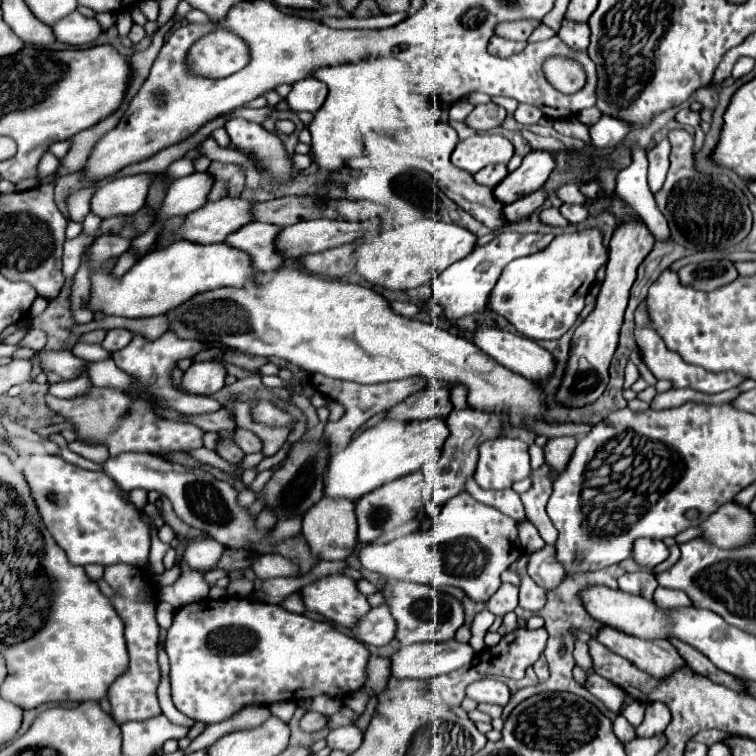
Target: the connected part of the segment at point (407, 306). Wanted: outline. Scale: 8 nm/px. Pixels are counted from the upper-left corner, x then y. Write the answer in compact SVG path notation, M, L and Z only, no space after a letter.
M394 301L392 303L392 311L396 311L402 317L414 317L418 313L418 307L414 303L402 303L402 301Z

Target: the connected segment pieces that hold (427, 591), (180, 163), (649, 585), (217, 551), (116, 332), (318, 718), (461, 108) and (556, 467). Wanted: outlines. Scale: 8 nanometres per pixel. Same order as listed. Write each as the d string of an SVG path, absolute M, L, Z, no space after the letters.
M388 579L386 585L390 587L390 597L386 599L386 605L390 607L390 613L398 623L396 637L400 647L408 647L412 643L422 643L422 641L448 641L464 623L464 607L450 593L438 591L424 583L420 585L420 583L398 581L398 579L394 581Z
M184 157L184 159L178 159L174 161L170 167L168 167L168 177L174 181L174 179L180 179L180 177L186 177L186 175L192 175L196 169L194 169L194 163L192 159Z
M636 571L636 573L624 573L618 579L618 587L622 591L626 591L626 593L642 595L646 599L652 599L652 593L658 587L658 583L656 583L652 573L648 573L648 571Z
M214 539L196 541L186 547L182 559L188 563L188 567L202 571L202 569L210 569L220 559L222 551L224 551L224 547L220 543L216 543Z
M110 329L110 331L106 333L106 339L102 341L102 347L104 347L106 351L114 353L114 351L124 349L124 347L130 343L130 339L132 339L132 333L130 333L128 329Z
M308 711L302 719L300 719L300 729L306 731L306 733L312 733L312 731L320 731L324 725L326 725L328 717L326 715L320 715L320 713L314 713L314 711Z
M456 101L450 111L448 111L448 117L450 121L464 121L472 111L472 105L468 101Z
M552 437L548 439L548 443L542 447L544 457L546 457L546 465L550 465L550 479L556 479L560 471L564 471L564 467L568 465L572 451L576 447L576 439L574 437Z

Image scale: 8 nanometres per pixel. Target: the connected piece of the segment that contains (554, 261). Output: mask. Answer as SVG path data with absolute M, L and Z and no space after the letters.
M586 227L574 233L556 235L540 253L514 259L492 289L490 311L506 317L516 331L528 339L562 337L576 323L598 269L608 261L602 239L604 233L598 227Z

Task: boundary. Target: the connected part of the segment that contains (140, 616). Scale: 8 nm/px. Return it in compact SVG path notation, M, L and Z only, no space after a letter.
M120 563L120 565L106 567L104 579L114 589L112 605L126 625L126 645L128 645L128 655L130 655L128 669L120 677L116 677L116 681L108 689L108 701L112 705L112 719L118 725L128 723L128 721L152 719L162 713L158 705L158 697L156 697L156 689L160 683L160 669L156 661L160 627L156 623L156 597L148 595L148 591L152 591L148 573L132 565Z

